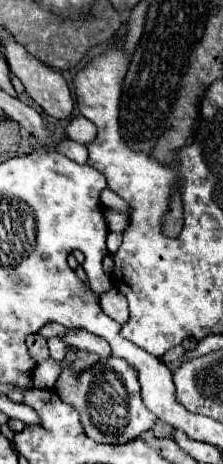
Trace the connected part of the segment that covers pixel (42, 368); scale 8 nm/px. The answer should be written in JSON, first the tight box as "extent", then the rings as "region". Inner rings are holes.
{"extent":[34,359,60,389],"region":[[[54,359],[38,363],[34,370],[34,385],[37,389],[52,389],[60,375],[60,363]]]}

